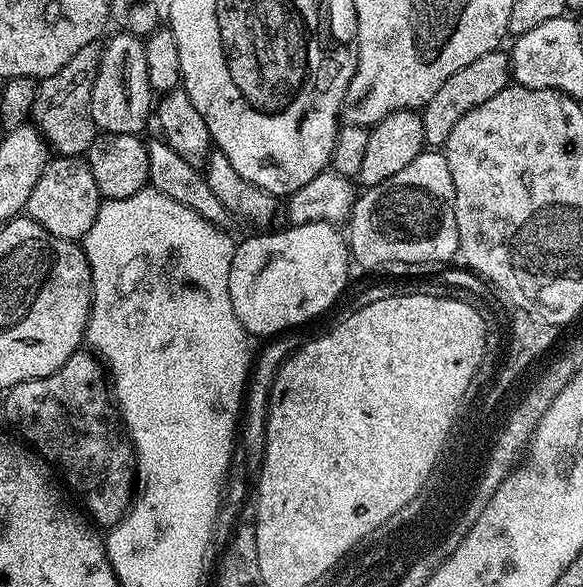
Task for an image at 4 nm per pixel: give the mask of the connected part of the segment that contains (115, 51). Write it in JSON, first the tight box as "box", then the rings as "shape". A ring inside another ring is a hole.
{"box":[92,32,152,133],"shape":[[[115,32],[110,42],[102,45],[102,62],[92,87],[92,119],[102,133],[137,133],[143,132],[146,120],[152,117],[152,90],[148,83],[148,62],[144,60],[143,38],[133,37],[131,33]]]}

